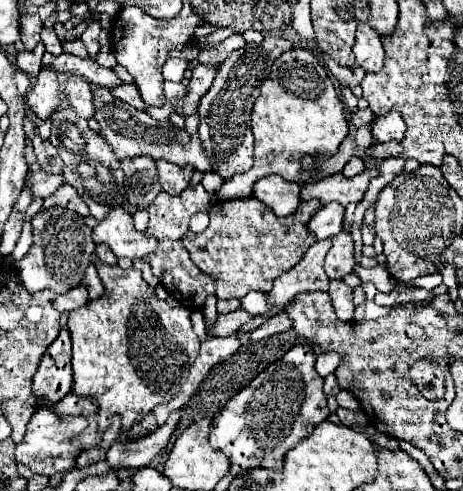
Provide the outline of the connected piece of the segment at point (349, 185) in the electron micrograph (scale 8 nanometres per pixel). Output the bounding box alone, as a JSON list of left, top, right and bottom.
[300,169,376,207]

